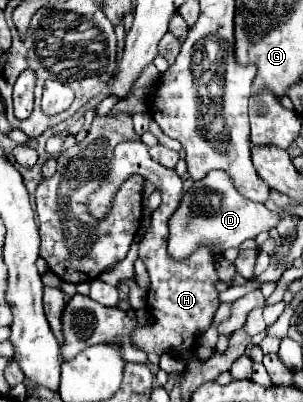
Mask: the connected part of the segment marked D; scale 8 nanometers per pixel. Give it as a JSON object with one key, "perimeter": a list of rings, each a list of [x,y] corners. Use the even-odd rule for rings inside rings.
{"perimeter":[[[212,171],[204,179],[192,183],[184,193],[180,207],[172,213],[168,221],[168,255],[174,261],[186,261],[198,247],[210,247],[212,251],[224,253],[226,249],[238,249],[246,239],[254,239],[258,233],[276,225],[276,213],[268,211],[262,203],[242,197],[224,171]]]}

